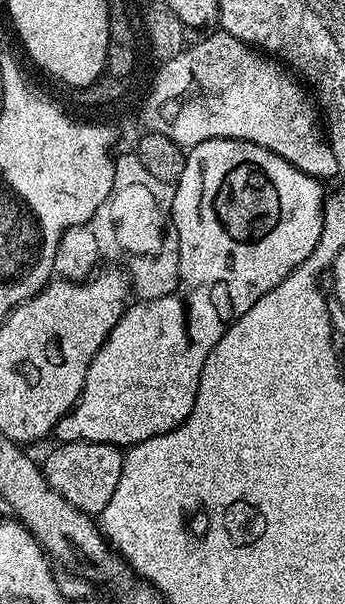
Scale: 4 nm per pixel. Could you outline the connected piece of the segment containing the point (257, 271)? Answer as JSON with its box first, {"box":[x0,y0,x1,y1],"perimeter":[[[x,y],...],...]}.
{"box":[53,138,325,448],"perimeter":[[[214,138],[205,140],[201,144],[190,147],[186,151],[184,160],[184,171],[181,173],[179,181],[174,183],[171,196],[171,215],[173,224],[177,228],[177,240],[179,241],[179,286],[169,296],[160,298],[148,298],[146,300],[136,301],[128,305],[121,320],[111,329],[111,332],[105,344],[93,356],[93,364],[85,372],[85,384],[79,394],[79,400],[75,403],[73,409],[59,419],[59,423],[53,431],[54,437],[59,442],[96,442],[97,444],[109,444],[120,448],[130,448],[149,440],[153,436],[161,436],[173,428],[177,428],[189,416],[193,404],[197,400],[197,388],[199,387],[199,377],[201,368],[205,368],[205,360],[209,352],[225,336],[227,329],[236,322],[265,292],[277,288],[293,268],[297,268],[317,248],[321,240],[321,228],[323,227],[323,199],[325,197],[324,183],[318,178],[301,172],[289,160],[277,156],[272,150],[266,150],[263,146],[258,146],[252,142],[242,142],[240,138]]]}

